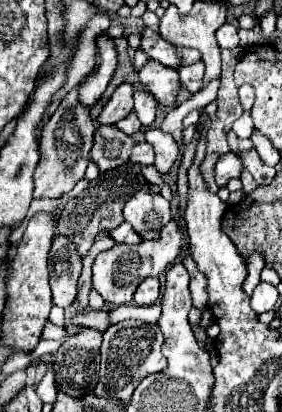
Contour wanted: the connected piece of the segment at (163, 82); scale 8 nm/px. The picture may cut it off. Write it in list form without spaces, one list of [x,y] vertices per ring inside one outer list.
[[[148,61],[144,65],[144,69],[140,69],[140,83],[152,91],[152,95],[156,97],[156,101],[160,105],[174,105],[178,91],[180,91],[180,79],[178,79],[178,71],[172,67],[164,67],[162,63],[156,61]]]

